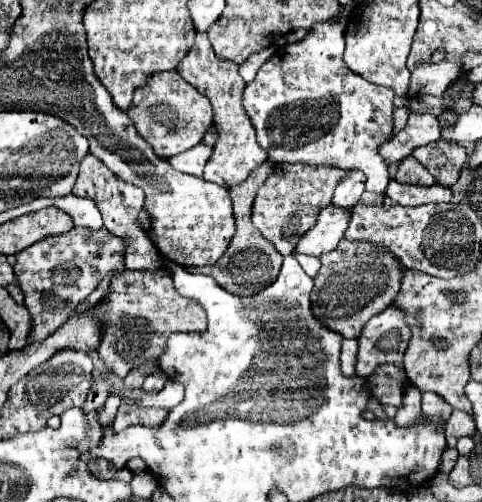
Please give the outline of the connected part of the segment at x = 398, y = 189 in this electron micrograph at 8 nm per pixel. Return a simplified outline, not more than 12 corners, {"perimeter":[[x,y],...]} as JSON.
{"perimeter":[[388,182],[386,196],[402,206],[450,202],[442,184]]}

